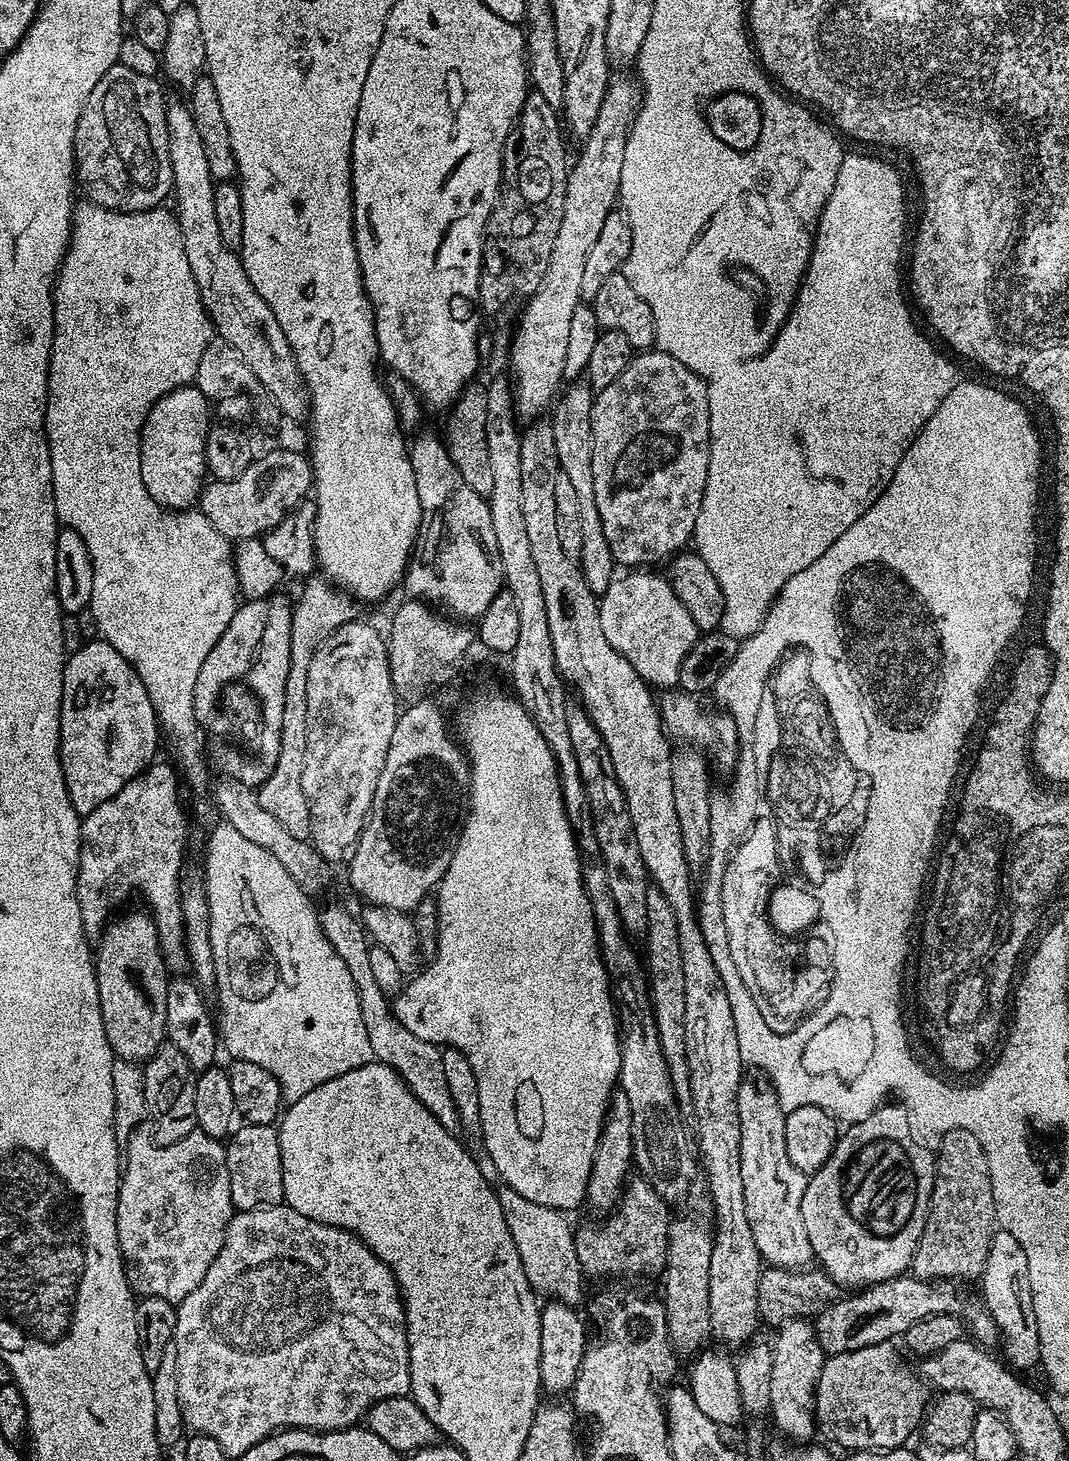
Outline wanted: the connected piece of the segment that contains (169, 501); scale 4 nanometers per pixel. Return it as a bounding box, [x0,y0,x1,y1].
[140,386,210,510]

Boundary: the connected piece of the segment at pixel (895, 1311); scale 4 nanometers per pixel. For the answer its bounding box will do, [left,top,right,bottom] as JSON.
[814,1274,1000,1356]

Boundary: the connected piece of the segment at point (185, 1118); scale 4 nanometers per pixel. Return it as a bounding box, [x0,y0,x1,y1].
[143,1042,197,1146]

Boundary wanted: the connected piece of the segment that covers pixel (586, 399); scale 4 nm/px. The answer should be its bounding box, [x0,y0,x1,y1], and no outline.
[550,382,618,598]

